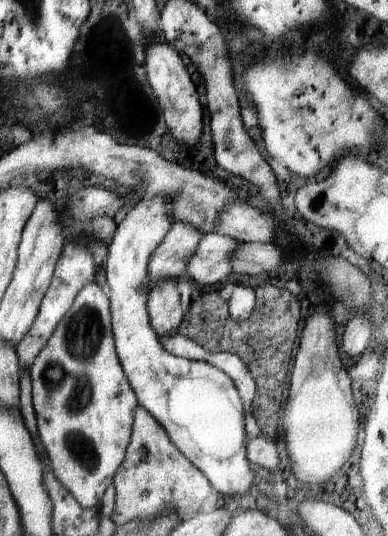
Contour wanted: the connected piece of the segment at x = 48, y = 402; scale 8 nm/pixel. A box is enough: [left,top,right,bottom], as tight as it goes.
[31,282,139,509]

